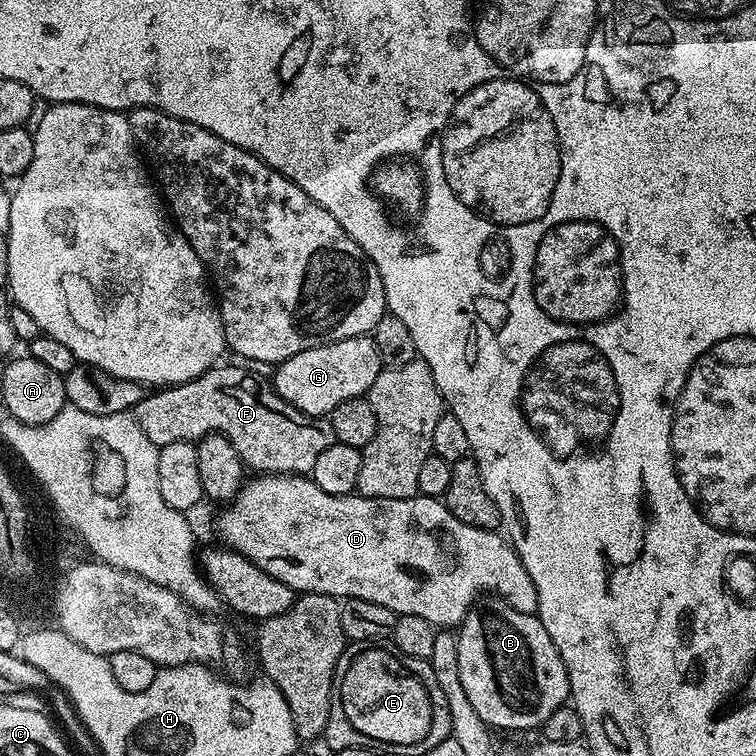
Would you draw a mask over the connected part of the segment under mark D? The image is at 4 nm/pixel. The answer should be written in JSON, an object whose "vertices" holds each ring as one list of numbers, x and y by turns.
{"vertices":[[260,474,252,479,245,483,244,487,240,489,240,493,236,495,235,500,225,507,228,509,220,516,220,528,224,531,223,543,233,552,250,558,250,562,254,562,254,566,266,570,266,574,278,578,278,582,286,582,286,586,290,586,298,594,313,592,314,594,326,594,337,598,350,600,362,598,366,602,378,602,378,606,386,606,399,615,426,618,426,622,430,622,438,630,459,629,460,625,464,623,470,602,475,601,481,594,495,593,499,599,506,601,512,608,520,609,521,612,535,613,536,611,538,590,528,582,526,566,522,566,520,555,512,549,507,539,499,531,470,526,466,522,454,518,454,514,450,514,448,505,444,503,443,499,419,494,410,498,370,498,359,494,335,496,334,494,326,494,326,490,322,490,322,486,318,486,307,475]]}

